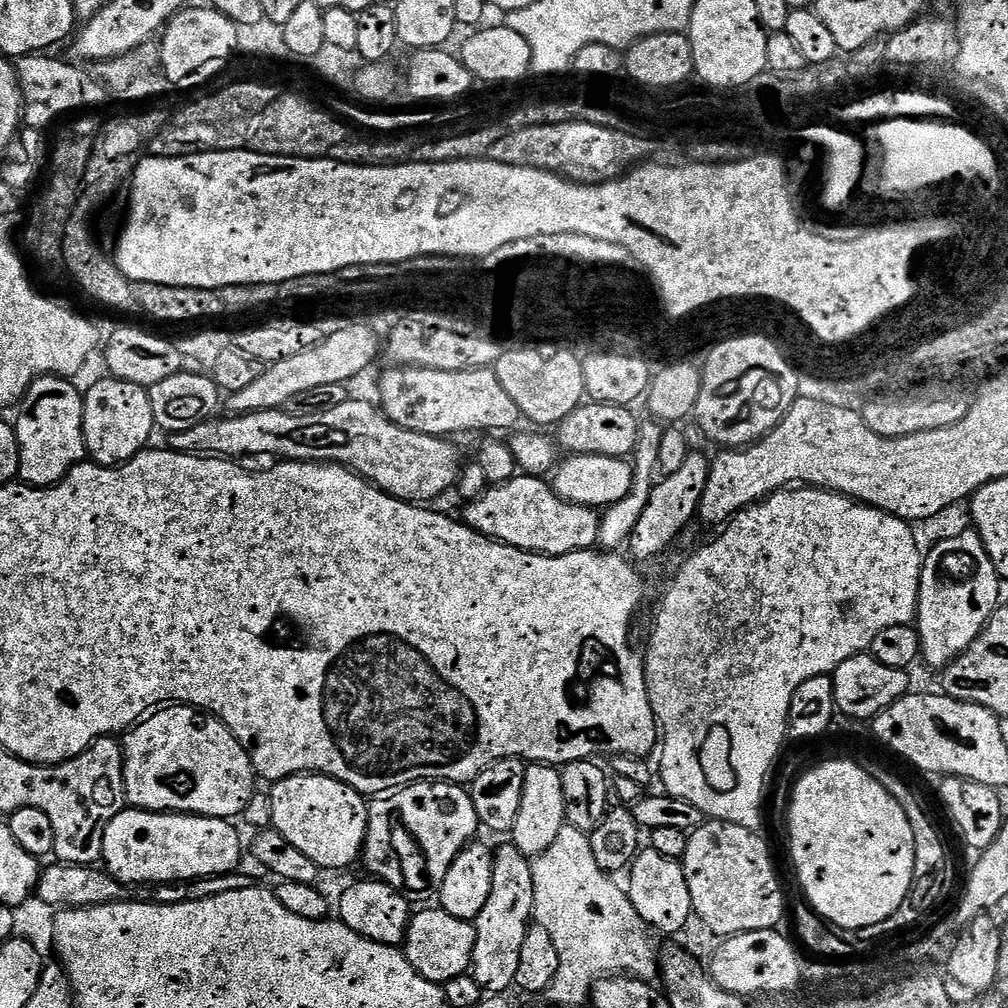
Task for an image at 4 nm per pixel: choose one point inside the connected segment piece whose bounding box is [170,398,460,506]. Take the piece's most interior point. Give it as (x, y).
(411, 466)

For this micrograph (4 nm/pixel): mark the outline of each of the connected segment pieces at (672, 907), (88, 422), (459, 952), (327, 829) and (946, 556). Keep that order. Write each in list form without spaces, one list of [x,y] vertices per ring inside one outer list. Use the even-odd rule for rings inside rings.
[[[648,846],[633,857],[627,874],[626,891],[631,911],[635,915],[637,912],[649,924],[649,929],[657,928],[658,931],[665,932],[665,937],[672,938],[677,935],[675,932],[680,932],[687,926],[688,919],[693,919],[690,886],[686,886],[686,874],[681,861],[662,858],[658,850]]]
[[[115,378],[100,380],[89,392],[83,393],[84,398],[84,447],[87,455],[97,464],[103,464],[105,468],[115,468],[121,464],[127,464],[149,447],[148,439],[156,428],[154,422],[154,410],[150,410],[150,398],[148,389],[141,384],[126,382]]]
[[[424,906],[420,913],[408,922],[408,932],[404,935],[402,951],[410,966],[422,978],[443,986],[454,978],[465,975],[472,967],[476,925],[473,921],[454,918],[439,906]]]
[[[301,774],[288,776],[284,780],[275,781],[271,785],[270,799],[272,802],[271,827],[290,842],[310,862],[314,862],[317,868],[348,868],[352,863],[361,859],[364,850],[364,839],[368,833],[368,805],[361,792],[354,790],[349,784],[344,784],[333,776],[321,776],[319,774]]]
[[[975,530],[939,542],[923,557],[923,562],[920,603],[916,606],[914,627],[920,633],[923,663],[943,670],[968,649],[988,619],[1001,607],[1001,578],[994,570],[994,562],[990,562],[990,554],[986,554],[986,546]]]

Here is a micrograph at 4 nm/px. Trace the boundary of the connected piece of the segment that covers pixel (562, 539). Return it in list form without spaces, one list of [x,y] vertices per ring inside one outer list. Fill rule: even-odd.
[[[517,474],[504,484],[494,484],[464,508],[463,523],[469,528],[514,546],[523,552],[539,556],[561,556],[571,552],[586,552],[599,545],[601,513],[581,504],[571,504],[558,496],[547,479]]]

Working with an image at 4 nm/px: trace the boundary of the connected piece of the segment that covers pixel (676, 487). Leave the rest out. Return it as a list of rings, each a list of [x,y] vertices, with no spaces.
[[[692,450],[676,473],[665,475],[661,479],[662,482],[660,480],[652,485],[646,510],[643,510],[626,543],[626,552],[629,552],[627,555],[633,561],[658,559],[687,530],[688,523],[697,517],[702,494],[706,490],[709,467],[709,457],[706,458],[702,453]]]

